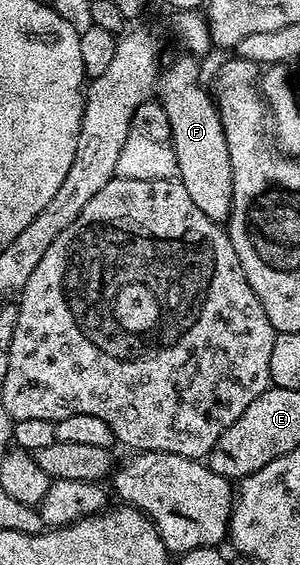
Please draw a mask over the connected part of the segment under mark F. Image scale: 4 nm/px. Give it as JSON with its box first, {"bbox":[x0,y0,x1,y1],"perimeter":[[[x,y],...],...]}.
{"bbox":[157,55,233,223],"perimeter":[[[182,55],[162,70],[157,86],[157,101],[163,104],[167,125],[171,128],[169,144],[175,151],[179,175],[177,180],[193,198],[201,215],[223,223],[231,216],[233,171],[227,140],[223,134],[223,118],[212,94],[199,78],[199,65],[194,56]]]}

